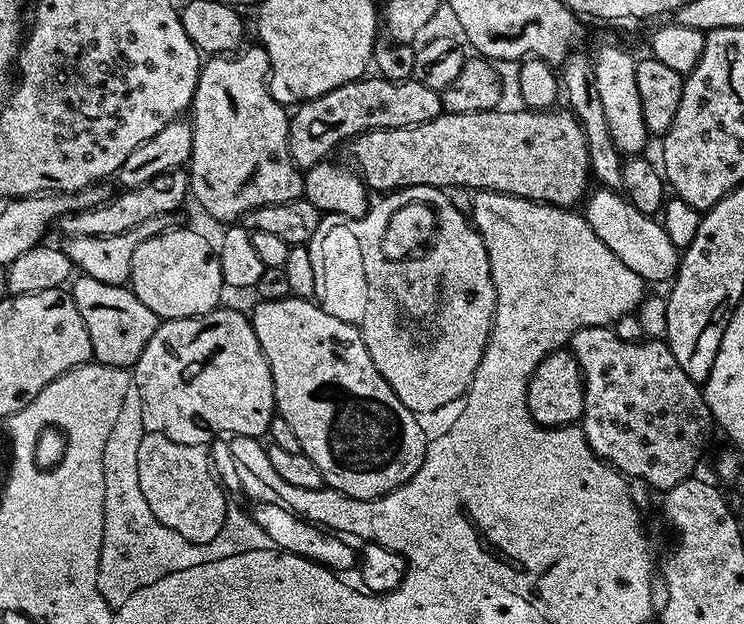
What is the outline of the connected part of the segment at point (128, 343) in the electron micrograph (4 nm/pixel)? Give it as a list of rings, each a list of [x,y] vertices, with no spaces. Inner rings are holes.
[[[83,274],[77,275],[71,281],[70,291],[74,306],[80,308],[82,322],[86,322],[95,363],[111,364],[116,370],[135,366],[142,350],[146,350],[146,342],[150,342],[152,337],[152,311],[145,308],[144,303],[138,300],[131,290],[122,290],[119,284],[103,284],[98,282],[98,278]]]

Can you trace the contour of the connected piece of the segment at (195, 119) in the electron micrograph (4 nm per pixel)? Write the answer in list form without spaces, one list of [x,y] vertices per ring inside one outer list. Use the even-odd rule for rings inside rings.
[[[263,46],[255,47],[256,48],[245,47],[235,54],[216,54],[211,58],[205,59],[200,70],[200,77],[196,83],[196,93],[192,99],[190,123],[192,126],[194,146],[192,147],[192,158],[190,161],[190,196],[193,201],[196,199],[216,220],[232,220],[228,222],[236,222],[247,216],[248,213],[254,211],[255,208],[270,206],[278,202],[298,200],[304,195],[304,177],[301,169],[297,168],[295,162],[290,158],[290,150],[288,149],[288,122],[290,116],[286,111],[285,105],[275,100],[268,89],[270,69],[266,50]]]

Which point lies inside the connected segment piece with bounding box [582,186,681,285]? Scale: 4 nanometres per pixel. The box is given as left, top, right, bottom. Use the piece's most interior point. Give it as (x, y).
(641, 241)

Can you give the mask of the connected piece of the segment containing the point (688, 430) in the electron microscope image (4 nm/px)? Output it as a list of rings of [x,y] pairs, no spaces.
[[[590,326],[573,333],[570,341],[570,351],[573,358],[578,362],[580,373],[584,376],[584,414],[582,417],[582,427],[586,442],[592,448],[595,456],[600,457],[604,463],[611,464],[625,478],[631,478],[633,481],[635,481],[634,479],[641,480],[642,483],[649,484],[652,488],[660,488],[659,490],[667,490],[678,486],[682,481],[689,479],[695,473],[692,471],[699,466],[700,459],[704,456],[704,447],[707,446],[708,439],[712,436],[712,428],[714,432],[712,411],[708,409],[708,403],[704,400],[701,385],[697,381],[692,380],[686,374],[686,370],[682,370],[682,366],[678,366],[678,358],[674,358],[674,354],[668,349],[667,343],[663,339],[645,339],[643,341],[644,344],[639,344],[636,340],[623,340],[618,333],[612,331],[616,330],[608,326],[603,328]]]

